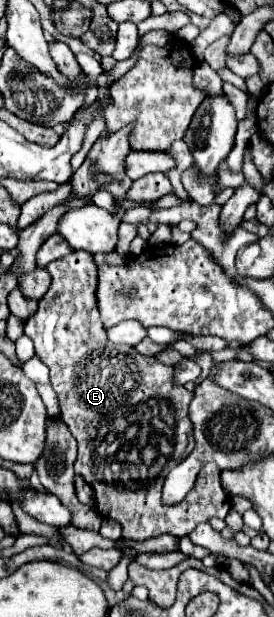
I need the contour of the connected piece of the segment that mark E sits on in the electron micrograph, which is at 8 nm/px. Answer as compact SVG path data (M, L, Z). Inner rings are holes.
M72 251L72 255L52 261L46 269L52 275L52 285L40 299L38 311L26 321L24 333L34 341L38 359L42 359L42 363L50 369L50 381L60 399L62 421L78 441L78 459L74 469L76 475L82 475L92 485L98 513L120 523L122 539L136 541L144 541L162 533L184 537L198 523L206 523L212 517L224 519L230 511L230 499L222 489L221 470L215 463L205 466L205 471L201 471L196 479L196 482L202 483L198 483L198 487L193 488L182 503L162 503L164 477L174 465L178 465L178 461L184 461L194 447L192 423L188 419L188 405L194 393L172 383L172 365L156 363L154 357L140 355L134 347L128 347L128 353L122 349L104 349L108 345L108 337L96 307L98 271L92 261L92 253Z

